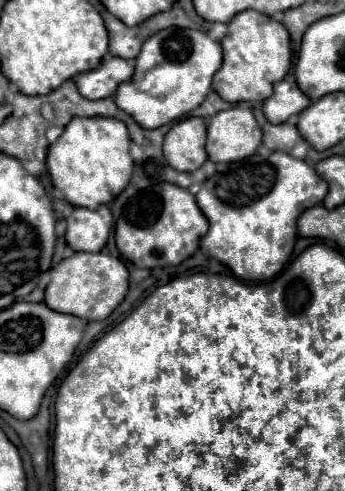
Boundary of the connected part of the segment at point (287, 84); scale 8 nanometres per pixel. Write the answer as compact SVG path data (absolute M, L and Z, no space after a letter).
M284 79L276 83L274 95L264 101L264 115L270 123L284 123L310 105L310 99L298 89L296 81Z

